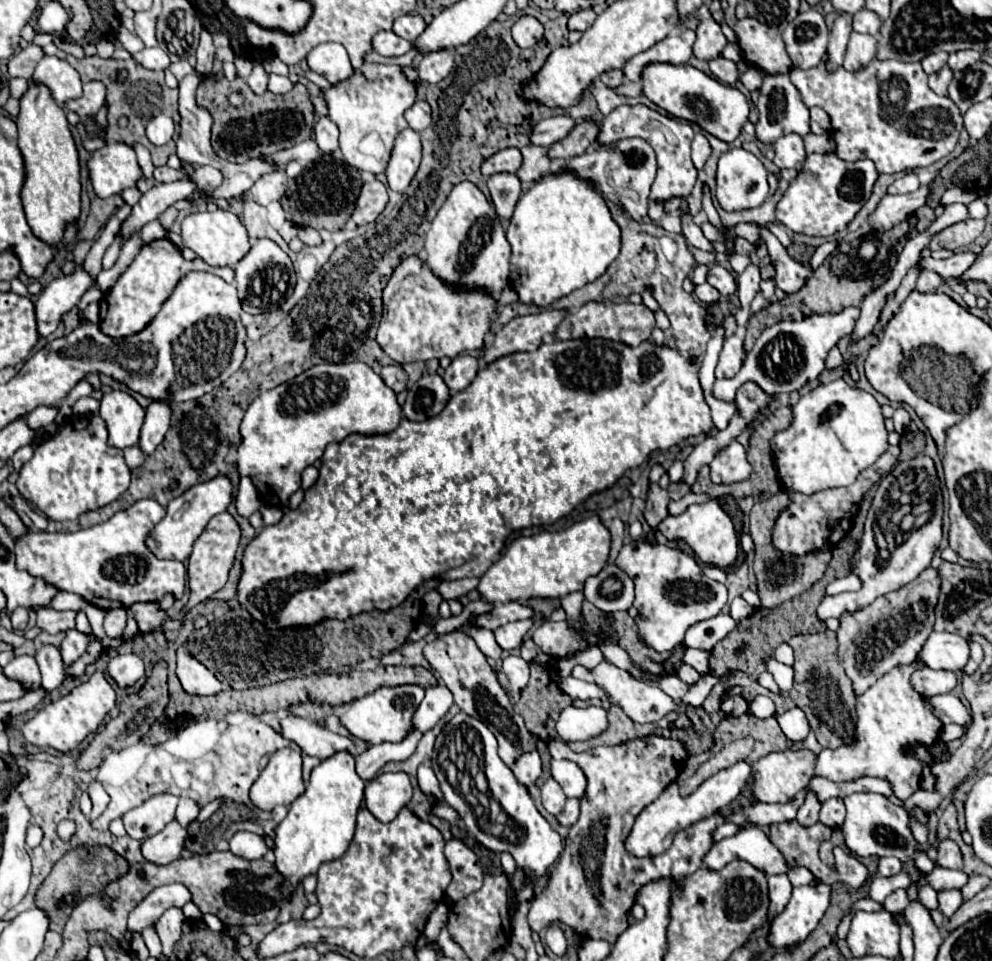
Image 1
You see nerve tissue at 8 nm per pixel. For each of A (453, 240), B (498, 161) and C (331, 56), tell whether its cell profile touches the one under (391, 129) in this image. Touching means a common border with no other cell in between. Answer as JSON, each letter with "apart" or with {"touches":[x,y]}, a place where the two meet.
{"A":"apart","B":"apart","C":{"touches":[344,79]}}

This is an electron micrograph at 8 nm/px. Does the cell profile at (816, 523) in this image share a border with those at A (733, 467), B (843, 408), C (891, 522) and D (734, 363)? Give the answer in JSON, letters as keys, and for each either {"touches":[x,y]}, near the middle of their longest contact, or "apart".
{"A":"apart","B":{"touches":[837,486]},"C":{"touches":[887,473]},"D":"apart"}

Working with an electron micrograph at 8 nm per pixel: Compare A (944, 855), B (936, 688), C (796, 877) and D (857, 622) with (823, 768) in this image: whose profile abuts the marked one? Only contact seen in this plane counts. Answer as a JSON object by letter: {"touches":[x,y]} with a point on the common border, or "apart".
{"A":"apart","B":{"touches":[913,685]},"C":"apart","D":{"touches":[885,673]}}

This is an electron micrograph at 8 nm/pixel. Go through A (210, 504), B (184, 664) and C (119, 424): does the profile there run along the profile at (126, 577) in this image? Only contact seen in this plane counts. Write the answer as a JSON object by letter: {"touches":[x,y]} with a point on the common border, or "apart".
{"A":{"touches":[164,558]},"B":"apart","C":"apart"}

